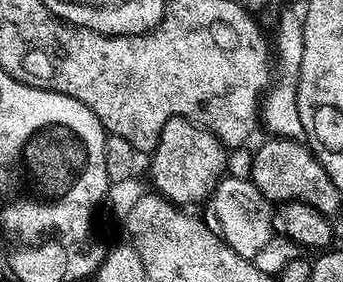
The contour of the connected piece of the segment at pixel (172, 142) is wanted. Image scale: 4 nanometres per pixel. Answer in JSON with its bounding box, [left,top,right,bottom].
[148,117,229,207]

